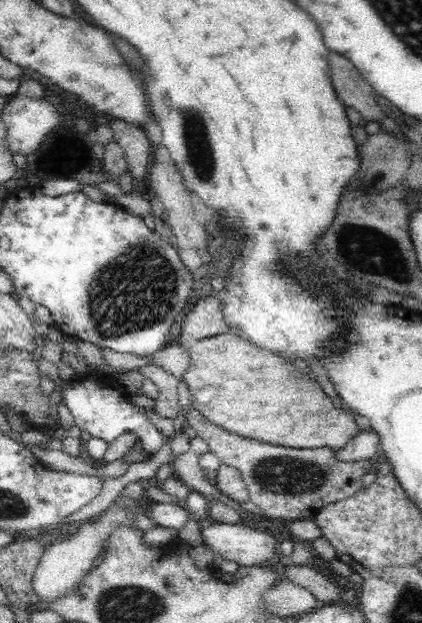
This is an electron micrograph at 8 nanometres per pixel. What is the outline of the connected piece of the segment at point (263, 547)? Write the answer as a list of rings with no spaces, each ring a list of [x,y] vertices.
[[[205,524],[200,531],[200,543],[239,566],[255,567],[267,563],[278,552],[275,536],[241,524]]]

